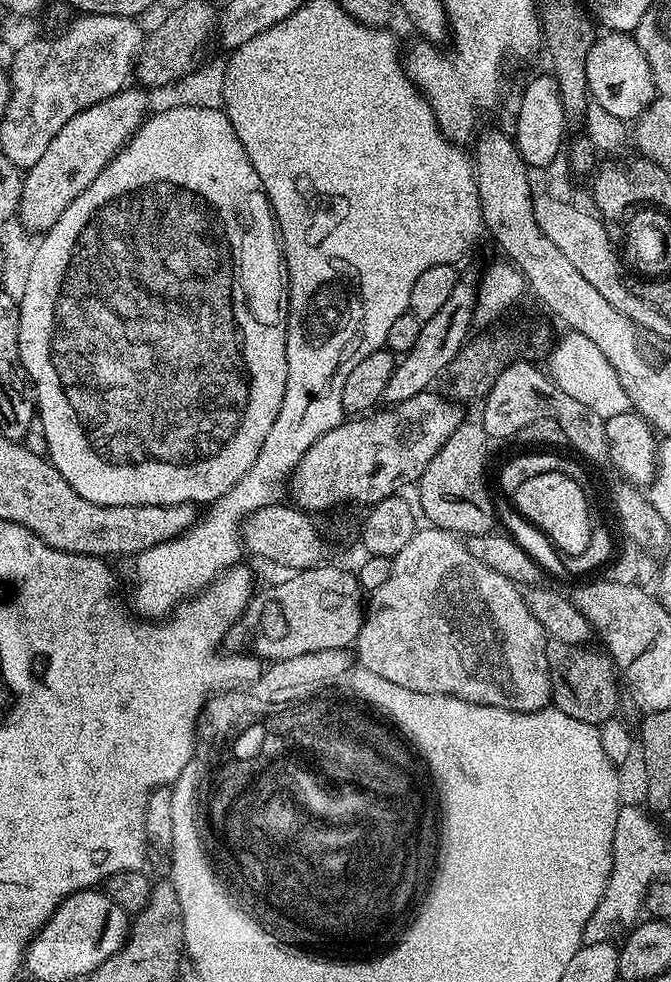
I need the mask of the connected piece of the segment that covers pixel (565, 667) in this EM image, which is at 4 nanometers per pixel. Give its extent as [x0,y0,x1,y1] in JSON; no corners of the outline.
[546,639,620,726]

